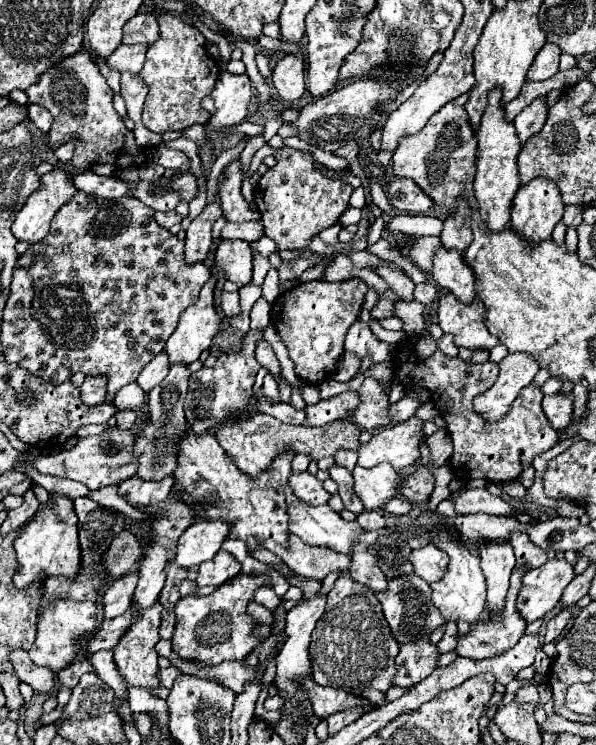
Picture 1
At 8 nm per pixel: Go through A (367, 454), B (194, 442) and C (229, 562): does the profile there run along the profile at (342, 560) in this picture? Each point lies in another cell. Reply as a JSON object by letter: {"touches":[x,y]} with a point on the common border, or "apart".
{"A":"apart","B":{"touches":[276,542]},"C":"apart"}

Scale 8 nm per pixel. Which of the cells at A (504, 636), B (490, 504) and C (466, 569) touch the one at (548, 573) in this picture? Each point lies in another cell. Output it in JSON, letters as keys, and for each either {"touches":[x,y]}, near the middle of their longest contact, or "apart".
{"A":{"touches":[515,601]},"B":"apart","C":"apart"}

